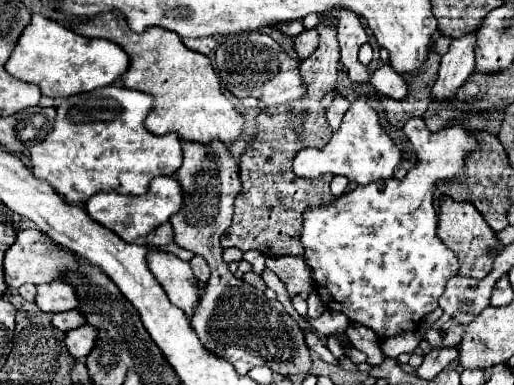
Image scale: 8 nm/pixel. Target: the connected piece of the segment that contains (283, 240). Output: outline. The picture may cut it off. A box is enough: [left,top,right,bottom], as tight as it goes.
[221,27,339,257]

